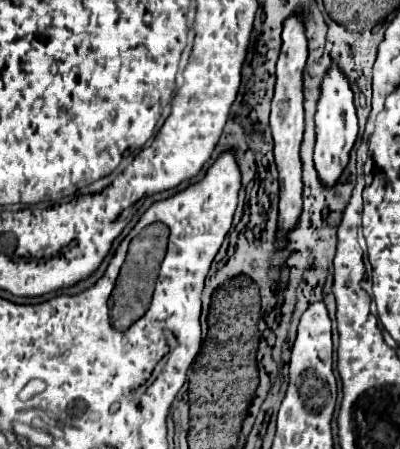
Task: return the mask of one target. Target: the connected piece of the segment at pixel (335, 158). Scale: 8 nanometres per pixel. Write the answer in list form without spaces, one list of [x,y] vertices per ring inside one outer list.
[[[331,65],[321,85],[321,99],[317,103],[317,115],[315,115],[315,135],[317,135],[315,169],[323,187],[333,187],[339,181],[345,167],[349,165],[349,155],[357,141],[357,131],[359,127],[357,127],[357,113],[353,107],[353,91],[349,87],[345,73],[337,65]]]

